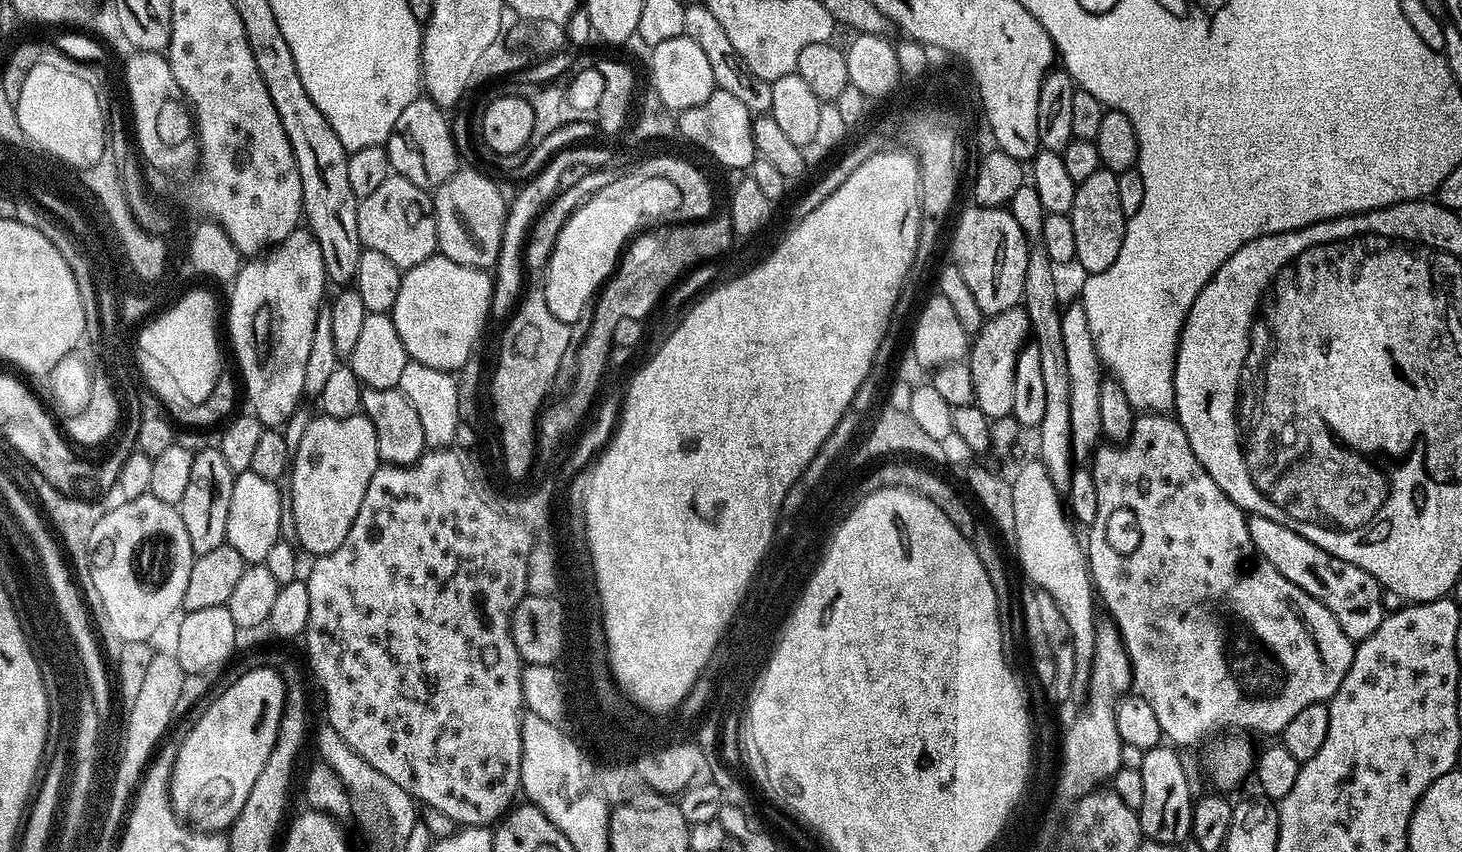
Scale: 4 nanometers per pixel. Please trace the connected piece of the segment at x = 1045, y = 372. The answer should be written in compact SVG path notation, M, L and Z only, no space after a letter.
M1030 182L1018 186L1014 198L1008 201L1007 211L1011 212L1014 222L1022 226L1031 247L1028 249L1026 262L1026 282L1022 307L1028 316L1031 339L1038 346L1042 358L1042 383L1046 389L1046 414L1038 429L1040 435L1040 453L1038 459L1046 466L1050 482L1054 482L1056 491L1067 494L1070 490L1070 478L1074 471L1074 453L1072 450L1072 431L1070 430L1070 376L1066 374L1066 348L1062 346L1062 303L1060 292L1056 289L1057 269L1052 259L1046 254L1042 242L1042 222L1046 215L1038 190Z

